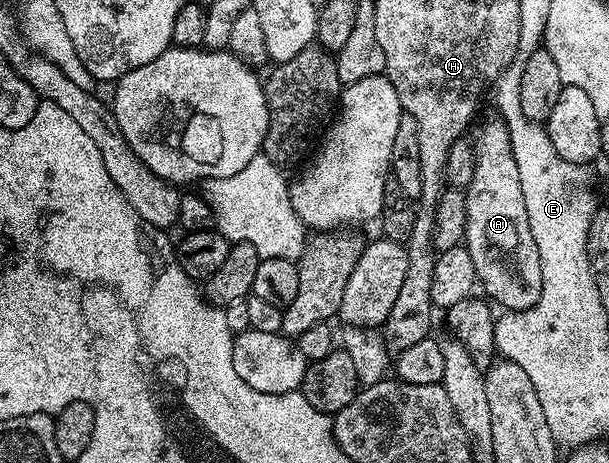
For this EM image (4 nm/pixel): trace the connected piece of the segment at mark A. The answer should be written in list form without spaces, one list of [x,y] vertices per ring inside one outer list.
[[[496,121],[490,122],[481,131],[480,138],[477,136],[474,141],[474,179],[466,190],[466,246],[473,257],[479,288],[484,288],[483,292],[497,306],[500,304],[505,310],[523,312],[539,303],[539,296],[542,295],[542,263],[538,243],[534,243],[534,235],[530,235],[530,219],[526,219],[526,199],[522,199],[522,183],[518,163],[514,163],[508,142],[508,126]]]

